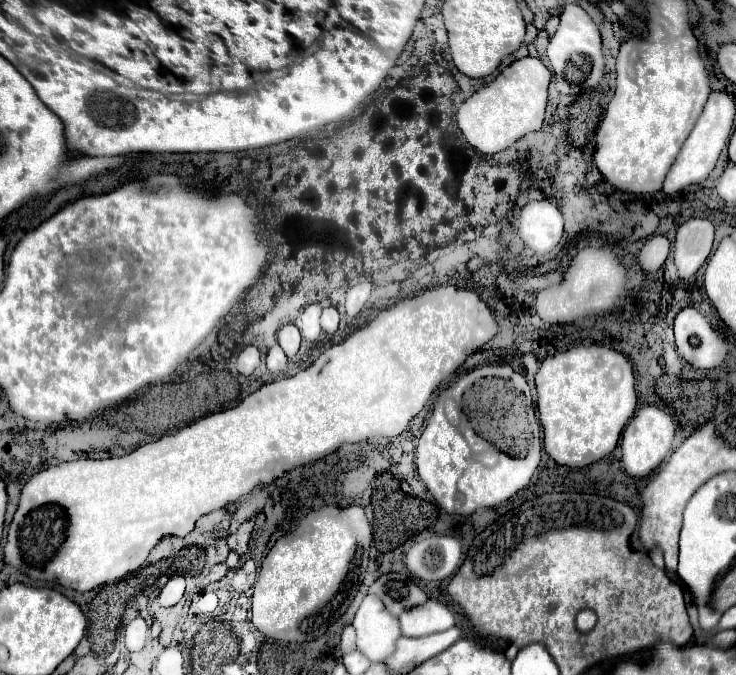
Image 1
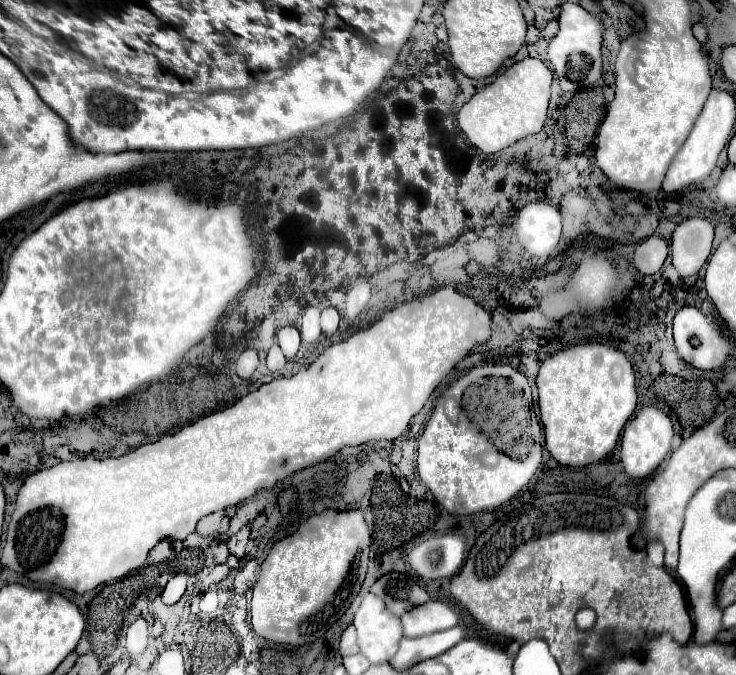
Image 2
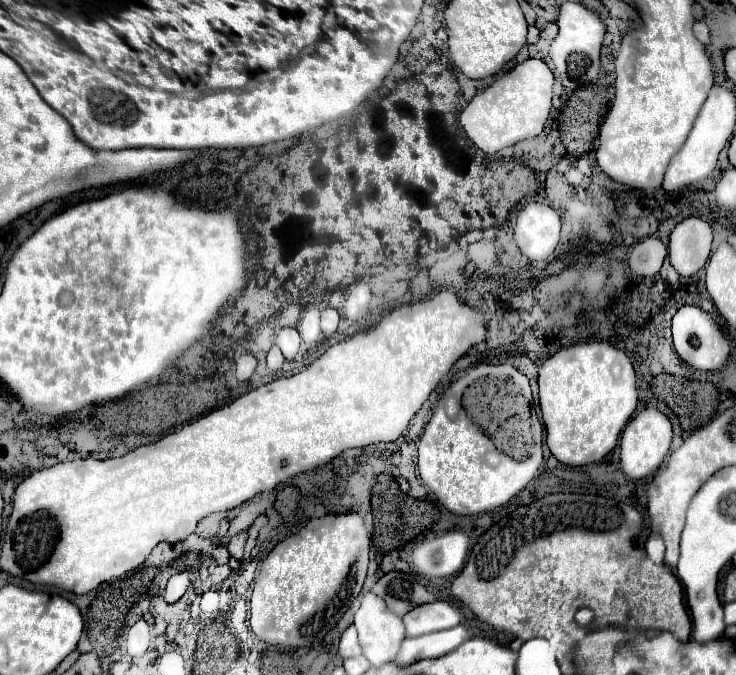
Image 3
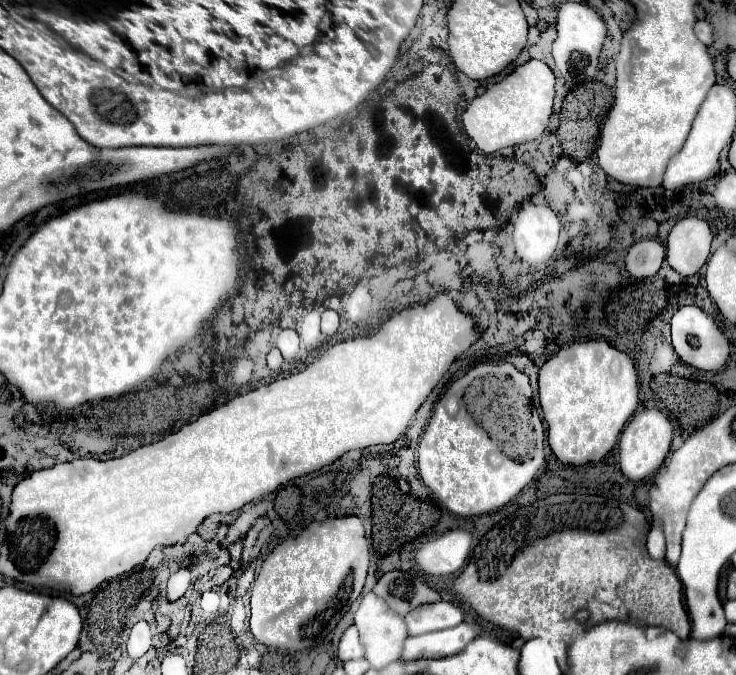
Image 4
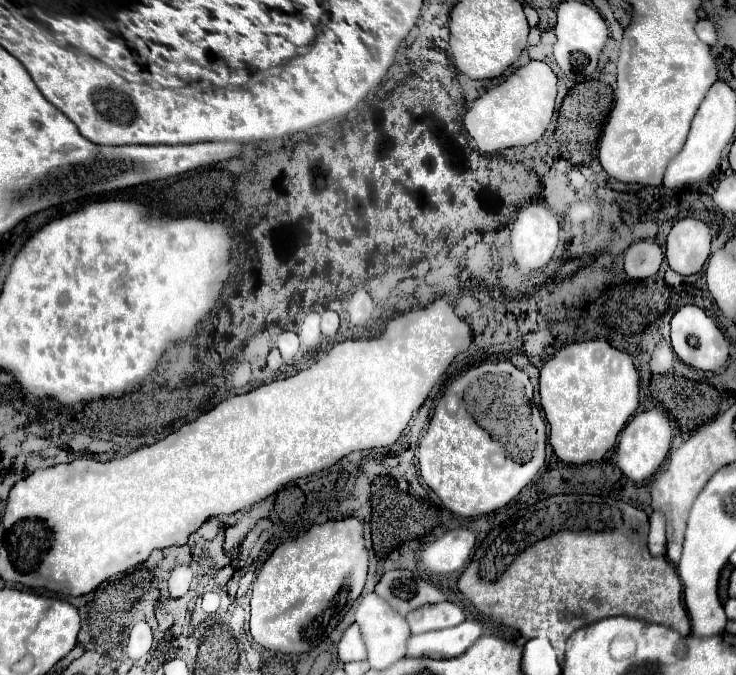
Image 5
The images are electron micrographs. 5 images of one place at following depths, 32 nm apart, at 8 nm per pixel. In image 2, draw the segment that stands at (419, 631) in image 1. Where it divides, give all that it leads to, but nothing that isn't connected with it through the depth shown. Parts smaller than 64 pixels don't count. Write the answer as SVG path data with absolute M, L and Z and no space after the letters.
M430 600L422 606L416 606L402 616L404 636L426 636L434 632L448 630L458 624L458 612L444 602Z

